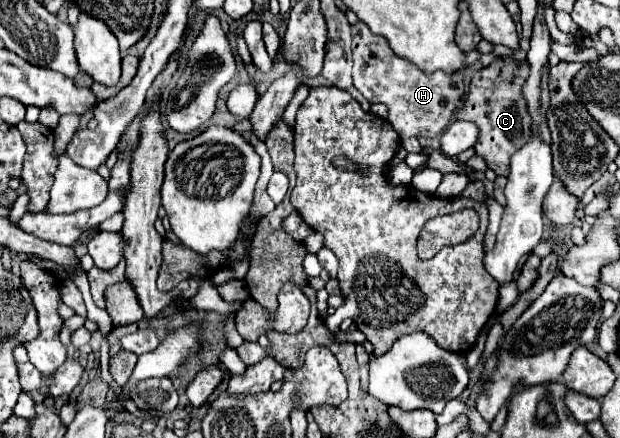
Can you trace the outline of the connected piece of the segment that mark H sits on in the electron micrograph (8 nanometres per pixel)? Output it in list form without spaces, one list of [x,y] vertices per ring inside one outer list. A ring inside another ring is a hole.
[[[361,21],[351,25],[351,35],[353,35],[353,43],[351,43],[351,51],[353,51],[353,85],[361,91],[361,95],[371,103],[383,103],[383,105],[389,107],[389,117],[387,119],[393,125],[393,129],[399,133],[399,137],[403,137],[403,139],[411,137],[411,135],[437,137],[449,125],[449,121],[453,119],[453,113],[461,105],[461,97],[465,95],[463,73],[461,71],[455,71],[455,73],[435,71],[435,73],[427,75],[417,65],[413,65],[409,59],[399,57],[397,53],[393,53],[387,39],[381,37],[381,35],[373,35]]]

